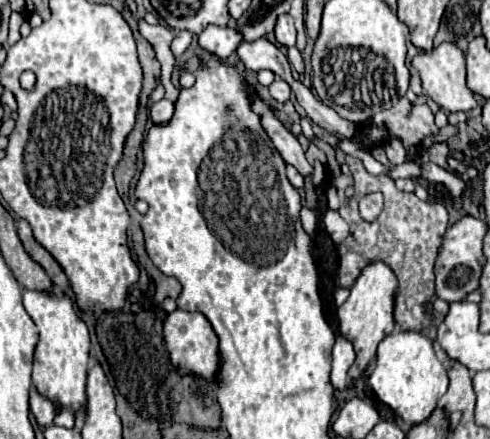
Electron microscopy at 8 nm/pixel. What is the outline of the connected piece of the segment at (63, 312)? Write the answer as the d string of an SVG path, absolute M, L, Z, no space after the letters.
M23 291L23 305L39 331L39 345L35 349L35 361L33 361L33 387L39 391L39 395L49 399L57 407L57 413L63 409L69 409L73 413L77 413L79 409L85 409L87 407L85 379L87 379L87 367L89 367L89 331L87 331L87 325L73 311L73 301L69 297L57 297L51 293Z

